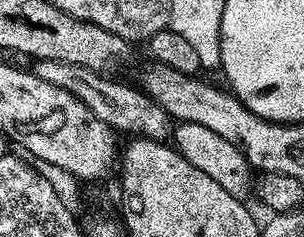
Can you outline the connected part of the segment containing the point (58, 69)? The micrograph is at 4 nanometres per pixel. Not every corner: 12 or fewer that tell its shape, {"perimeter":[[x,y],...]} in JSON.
{"perimeter":[[78,64],[30,69],[128,136],[169,137],[167,112],[143,89]]}

